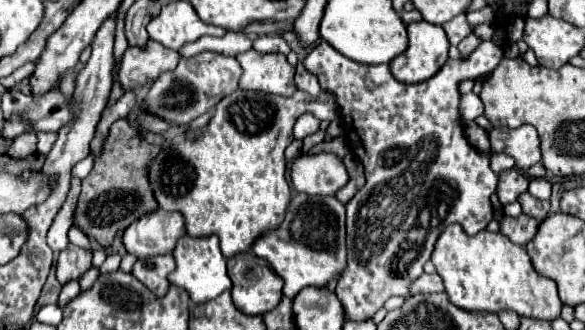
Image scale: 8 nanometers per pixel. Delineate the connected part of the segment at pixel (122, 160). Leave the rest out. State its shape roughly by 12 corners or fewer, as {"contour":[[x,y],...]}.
{"contour":[[116,120],[74,210],[100,248],[158,210],[158,146]]}

